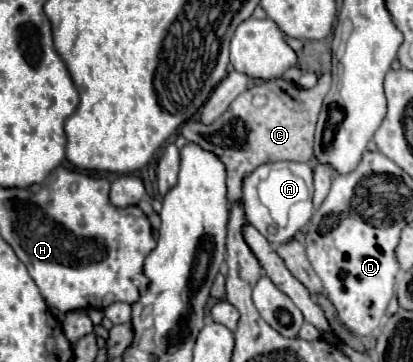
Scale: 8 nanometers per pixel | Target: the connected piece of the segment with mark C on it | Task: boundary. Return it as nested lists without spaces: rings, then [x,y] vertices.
[[[322,74],[314,88],[298,88],[290,80],[272,80],[256,84],[244,90],[226,114],[222,114],[214,124],[204,126],[198,120],[190,120],[182,126],[182,136],[198,144],[200,148],[214,152],[226,166],[226,188],[228,202],[236,204],[242,198],[242,180],[246,174],[262,164],[290,160],[290,162],[310,162],[312,158],[312,130],[314,118],[320,114],[322,98],[328,92],[330,74]]]

